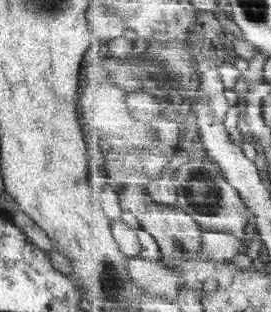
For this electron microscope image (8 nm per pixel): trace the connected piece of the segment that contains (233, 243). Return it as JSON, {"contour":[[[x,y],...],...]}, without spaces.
{"contour":[[[204,231],[203,249],[199,258],[218,262],[232,262],[242,252],[242,241],[232,234],[222,231]]]}

